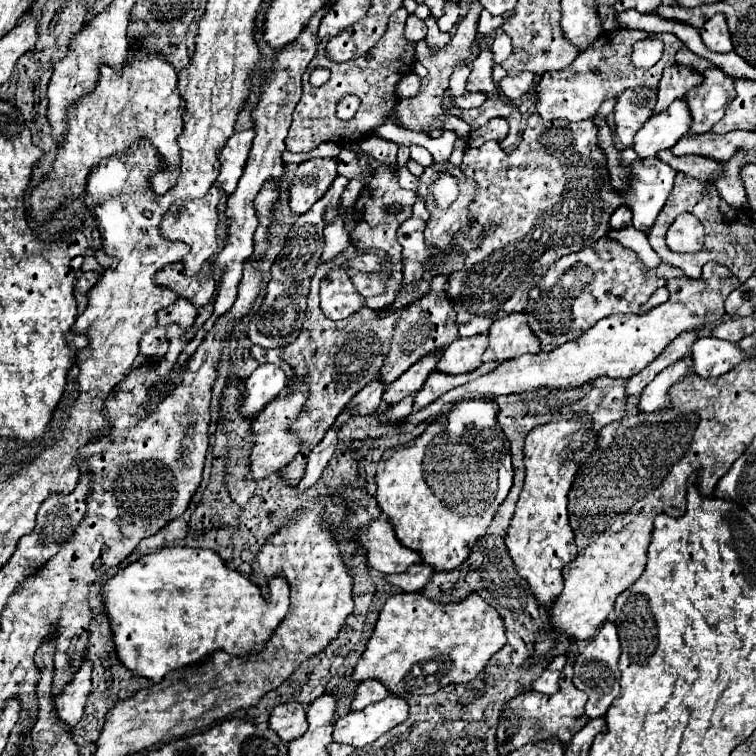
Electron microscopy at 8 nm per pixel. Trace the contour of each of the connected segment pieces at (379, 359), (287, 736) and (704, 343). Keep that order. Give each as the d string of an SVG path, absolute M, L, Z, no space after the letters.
M332 260L319 264L317 267L318 270L316 270L310 284L307 312L305 312L305 320L303 320L303 328L301 328L299 338L293 344L287 344L287 346L277 348L277 350L265 350L259 346L249 348L251 358L255 358L259 364L279 366L287 376L287 384L293 382L293 378L305 378L305 382L309 382L309 402L305 402L305 406L301 408L299 420L303 418L303 414L313 414L313 418L317 418L319 424L311 422L311 424L289 426L289 430L295 430L295 434L301 436L301 452L281 472L281 478L289 486L299 484L303 470L305 470L305 464L307 464L307 456L323 440L325 432L333 426L335 418L343 412L343 408L349 404L349 400L377 376L379 368L383 366L383 356L389 350L389 338L393 336L393 326L403 312L403 310L399 310L395 314L381 318L379 312L363 305L358 312L345 320L333 322L327 316L323 316L319 304L319 285L320 280L330 273L333 264L337 264L337 262Z
M287 702L273 708L269 718L271 730L283 738L283 742L291 742L299 738L307 730L307 718L305 708L299 702Z
M705 336L697 340L691 348L691 372L701 378L723 376L733 370L739 362L745 360L745 354L739 350L737 344Z

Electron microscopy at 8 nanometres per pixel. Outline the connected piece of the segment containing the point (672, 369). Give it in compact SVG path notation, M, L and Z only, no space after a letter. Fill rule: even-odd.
M683 360L671 364L665 368L661 374L655 376L655 380L641 392L639 396L639 412L663 412L671 408L671 398L669 398L669 388L685 378L689 372L689 364Z

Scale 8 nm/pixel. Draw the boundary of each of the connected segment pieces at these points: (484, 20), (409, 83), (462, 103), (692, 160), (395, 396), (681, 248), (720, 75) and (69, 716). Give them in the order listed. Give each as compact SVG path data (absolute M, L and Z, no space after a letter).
M483 12L483 14L481 14L481 18L479 18L479 34L477 34L475 44L473 44L473 58L479 54L479 46L483 44L483 40L485 40L495 28L499 28L503 22L505 22L503 16L493 16L493 14L489 14L489 12Z
M409 72L405 74L405 78L401 78L401 82L397 82L397 96L409 98L413 96L413 92L417 92L417 74Z
M465 92L463 96L459 96L459 98L453 100L453 106L459 108L459 110L471 110L471 108L479 108L485 100L487 100L485 94L479 94L479 92Z
M661 150L661 154L657 154L659 160L667 162L669 166L673 166L675 170L689 174L691 178L697 178L701 182L715 182L721 172L723 172L723 162L717 160L709 160L703 156L675 156L671 150Z
M435 352L435 354L427 354L425 358L421 358L421 362L413 364L397 382L393 382L393 386L385 388L383 404L385 406L393 406L393 404L401 402L403 398L415 394L423 386L425 378L435 370L439 358L441 358L441 354Z
M681 214L667 230L667 246L673 252L693 254L701 250L701 222L693 214Z
M709 66L703 72L703 82L687 94L687 102L693 114L691 134L703 134L717 124L723 114L725 106L733 100L733 78L725 74L717 66Z
M83 660L81 668L75 672L73 682L65 686L63 690L65 694L61 694L61 698L57 698L55 702L57 714L61 714L65 726L73 728L81 720L89 690L91 690L91 664Z

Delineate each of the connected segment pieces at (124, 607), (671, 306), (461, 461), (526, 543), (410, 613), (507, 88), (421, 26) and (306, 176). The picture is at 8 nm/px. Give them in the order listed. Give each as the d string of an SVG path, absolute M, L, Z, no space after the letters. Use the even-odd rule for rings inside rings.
M161 548L141 556L137 562L121 568L113 578L101 584L101 604L109 618L115 652L119 662L133 674L161 682L171 670L203 664L215 650L237 658L259 654L269 636L275 634L285 610L289 610L289 586L285 578L273 578L273 598L265 600L253 582L225 566L213 550L199 548Z
M715 262L705 264L705 272L701 272L701 278L671 278L667 280L669 286L669 302L665 306L653 308L653 312L641 314L613 314L611 318L603 318L597 322L591 330L587 330L583 336L579 336L573 342L567 342L551 352L539 352L535 356L525 354L513 360L507 360L499 364L493 372L481 376L475 382L469 382L465 386L459 386L445 396L431 402L427 408L413 412L407 416L407 420L401 424L401 430L409 432L413 426L419 426L421 422L427 422L429 418L445 412L447 404L455 404L465 394L523 394L533 392L537 388L579 388L585 382L591 382L599 376L609 378L631 378L639 374L647 364L651 364L669 342L677 338L677 332L689 332L689 330L701 330L705 326L715 326L725 310L723 302L725 298L739 286L739 278L725 266L719 266Z
M465 400L455 404L449 414L431 422L417 440L393 450L381 476L375 478L377 504L393 524L397 540L421 554L421 562L431 566L435 572L455 570L469 558L471 544L485 536L497 508L507 498L513 484L509 440L497 422L497 414L499 406L493 402Z
M587 418L581 420L557 420L545 426L537 426L531 430L525 438L525 448L523 448L523 464L525 464L525 486L523 492L517 500L515 516L511 520L511 526L505 536L505 546L507 552L515 564L515 570L523 580L527 580L533 596L537 598L537 604L549 612L549 606L553 606L553 598L561 594L563 590L563 578L561 578L561 568L569 564L573 558L577 558L577 546L575 546L575 534L569 526L569 514L567 514L567 494L573 484L573 478L579 470L579 464L593 454L593 446L597 444L595 436L589 430L591 422Z
M395 594L389 596L373 636L367 642L367 650L359 658L351 678L355 682L365 682L369 678L377 678L387 692L399 698L411 698L419 694L435 694L439 688L447 684L465 684L471 682L489 662L489 658L503 648L507 642L505 628L501 616L477 594L469 594L463 602L457 604L437 604L421 594Z
M521 72L519 76L505 76L503 80L497 82L499 90L503 92L503 96L507 96L511 102L523 98L531 88L533 88L533 82L535 82L535 74L531 72Z
M409 16L407 24L405 24L405 38L407 38L407 42L417 44L419 40L425 38L425 34L427 34L425 22L419 20L419 18L415 18L415 16Z
M313 158L297 166L289 186L289 208L293 214L305 214L317 200L323 198L331 182L337 178L335 158Z

